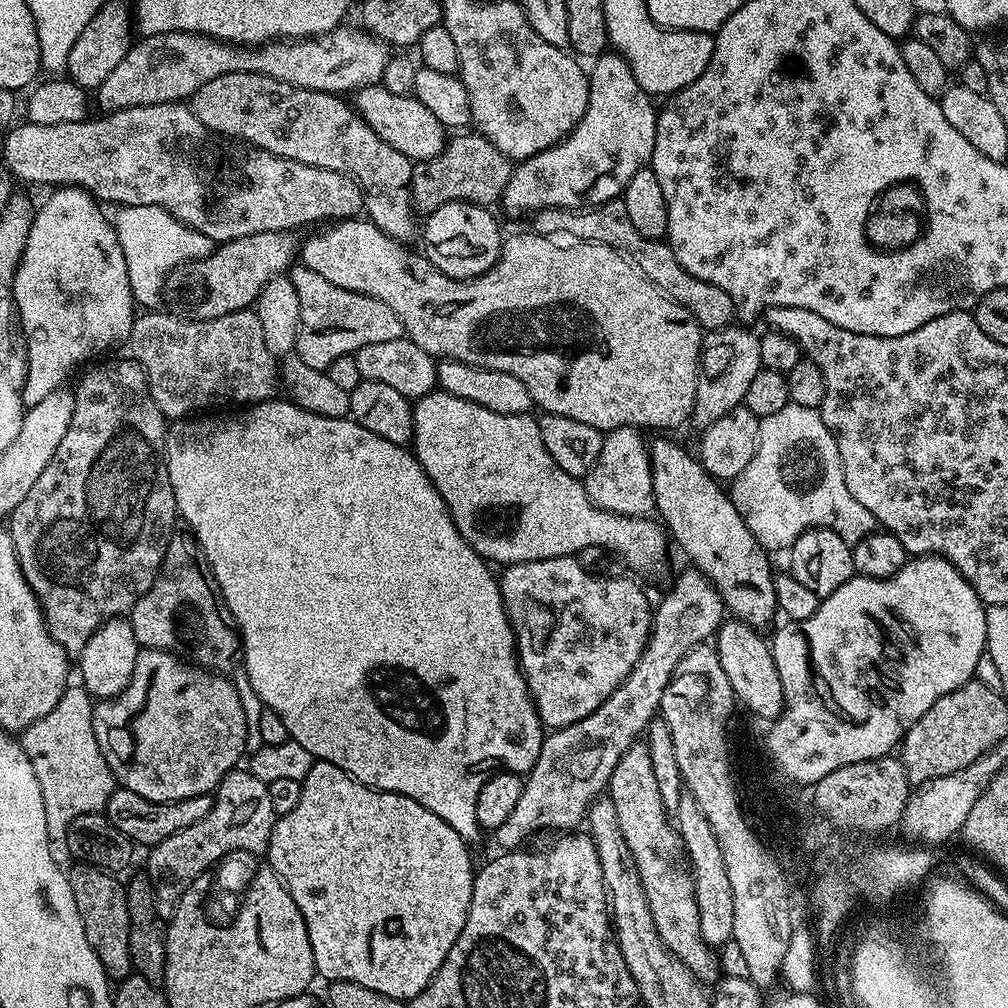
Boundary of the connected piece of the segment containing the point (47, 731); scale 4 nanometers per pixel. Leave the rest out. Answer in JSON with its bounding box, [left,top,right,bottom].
[22,686,118,838]

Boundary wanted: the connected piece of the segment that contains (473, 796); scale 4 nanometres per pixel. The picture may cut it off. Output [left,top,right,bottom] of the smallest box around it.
[164,398,546,842]

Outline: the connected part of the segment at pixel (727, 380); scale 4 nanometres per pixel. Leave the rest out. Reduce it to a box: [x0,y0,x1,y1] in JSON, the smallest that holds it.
[690,326,761,430]

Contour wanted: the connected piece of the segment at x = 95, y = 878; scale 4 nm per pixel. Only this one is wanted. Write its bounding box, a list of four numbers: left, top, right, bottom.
[67,863,133,982]

